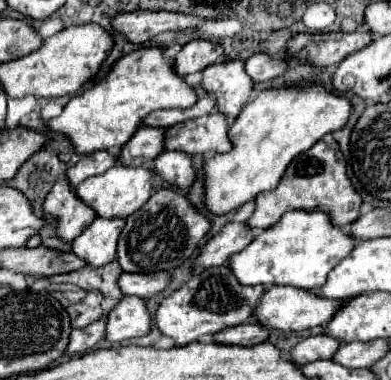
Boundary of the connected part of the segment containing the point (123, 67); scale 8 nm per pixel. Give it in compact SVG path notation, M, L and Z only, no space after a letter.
M142 47L120 57L104 79L96 81L84 93L72 97L58 117L46 121L52 133L62 133L74 151L88 155L98 149L120 149L138 129L144 115L154 109L166 107L190 107L196 101L196 93L184 83L180 75L174 75L172 59L162 57L160 47Z

